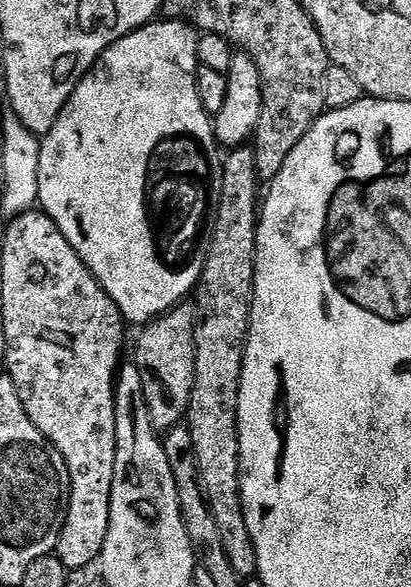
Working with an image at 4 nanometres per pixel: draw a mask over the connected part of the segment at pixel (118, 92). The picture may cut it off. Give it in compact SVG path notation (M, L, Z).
M152 21L137 28L136 31L130 31L128 35L120 35L116 43L109 45L99 55L99 60L91 66L91 70L76 83L73 93L69 97L67 104L61 109L53 129L49 129L49 133L42 136L39 144L38 206L44 215L48 215L54 221L57 229L65 237L65 241L77 253L77 257L91 270L95 280L102 285L105 293L117 305L117 309L122 313L124 320L128 324L139 323L138 325L146 325L152 319L157 319L160 315L165 314L166 311L170 311L172 307L180 306L186 300L183 298L187 294L188 298L199 285L199 279L195 275L195 263L189 268L188 272L184 273L168 273L163 267L160 267L159 263L156 263L153 248L151 247L151 239L147 239L147 227L143 223L143 210L141 210L143 207L143 167L147 165L147 151L151 151L151 147L155 147L155 139L159 139L159 135L171 135L171 131L195 131L195 98L197 97L195 75L200 68L199 58L195 54L197 53L197 41L199 40L200 32L186 21L159 22Z

